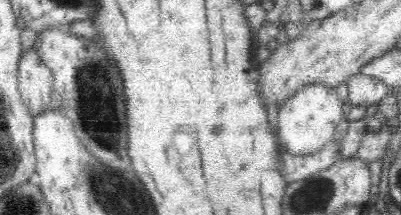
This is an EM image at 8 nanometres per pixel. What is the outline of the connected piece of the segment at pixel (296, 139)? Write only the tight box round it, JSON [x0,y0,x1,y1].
[275,83,347,156]

